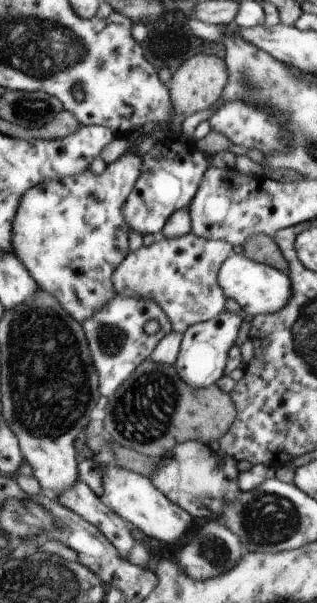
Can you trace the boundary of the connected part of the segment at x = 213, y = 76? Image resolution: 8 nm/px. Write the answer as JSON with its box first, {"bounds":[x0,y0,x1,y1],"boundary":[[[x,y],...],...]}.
{"bounds":[167,54,228,117],"boundary":[[[196,54],[196,56],[187,57],[171,74],[167,85],[173,114],[184,114],[187,117],[194,112],[206,110],[222,94],[228,80],[228,69],[222,70],[220,58],[208,54]]]}

